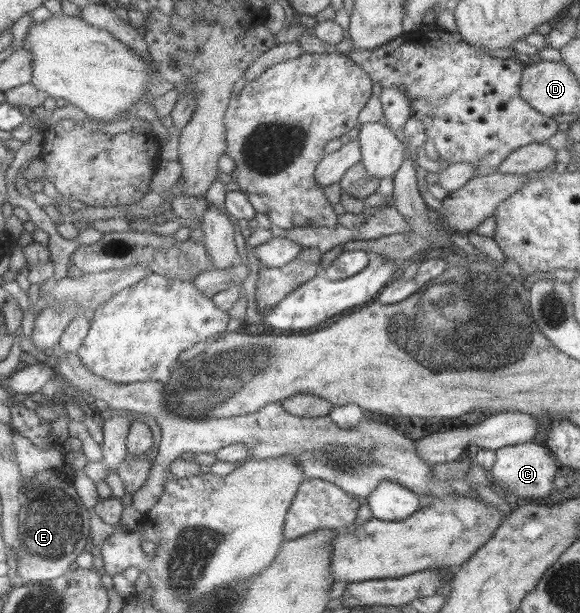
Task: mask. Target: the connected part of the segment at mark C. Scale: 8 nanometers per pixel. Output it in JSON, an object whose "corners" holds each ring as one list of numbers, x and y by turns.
{"corners":[[533,441,501,446,494,450,496,457,494,465,488,471,492,487,496,490,501,485,514,494,519,502,522,498,534,501,536,498,547,496,553,489,553,474,558,471,559,463,547,447]]}

